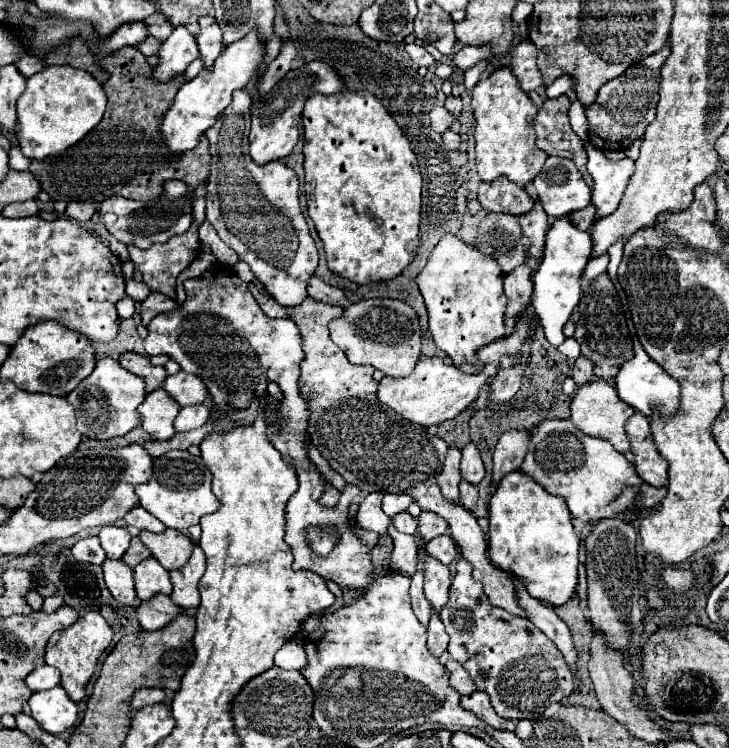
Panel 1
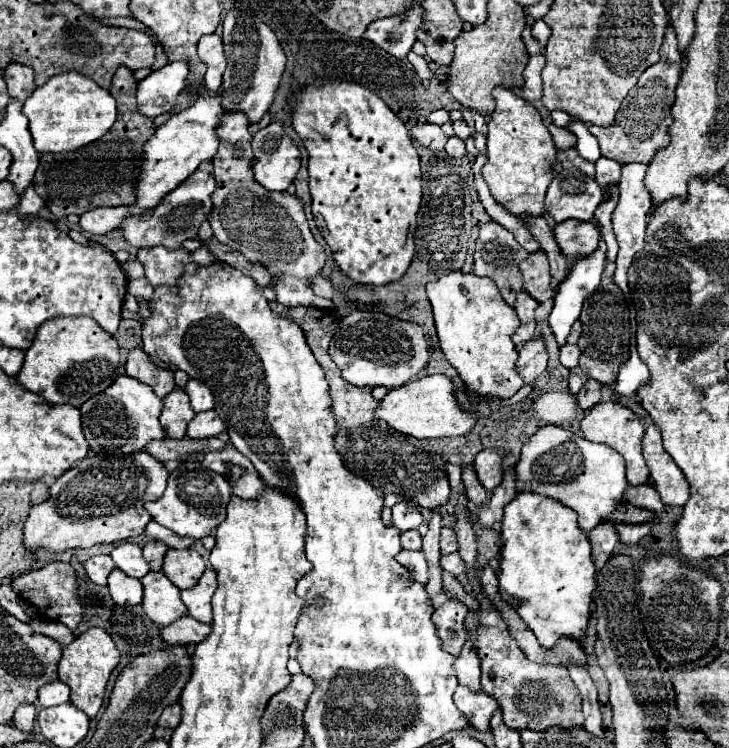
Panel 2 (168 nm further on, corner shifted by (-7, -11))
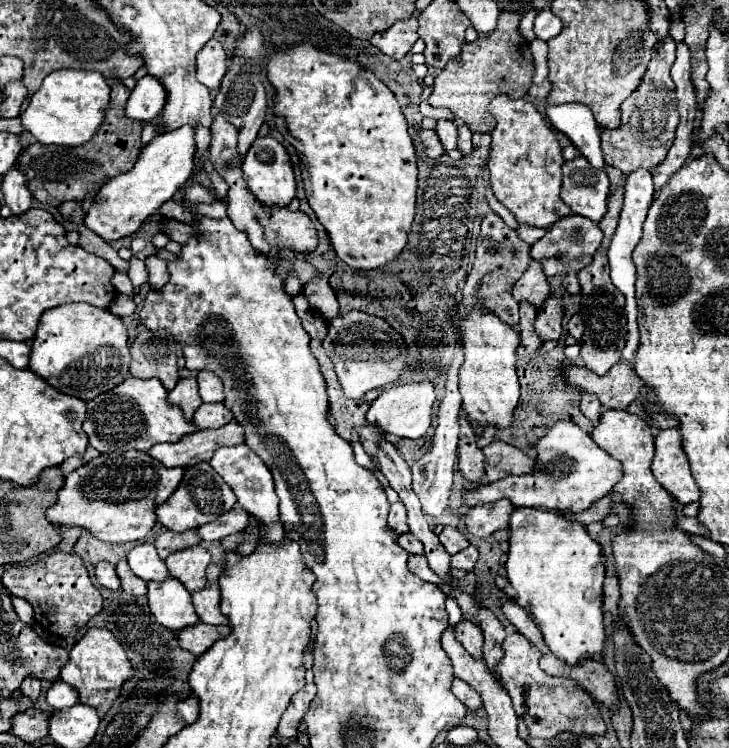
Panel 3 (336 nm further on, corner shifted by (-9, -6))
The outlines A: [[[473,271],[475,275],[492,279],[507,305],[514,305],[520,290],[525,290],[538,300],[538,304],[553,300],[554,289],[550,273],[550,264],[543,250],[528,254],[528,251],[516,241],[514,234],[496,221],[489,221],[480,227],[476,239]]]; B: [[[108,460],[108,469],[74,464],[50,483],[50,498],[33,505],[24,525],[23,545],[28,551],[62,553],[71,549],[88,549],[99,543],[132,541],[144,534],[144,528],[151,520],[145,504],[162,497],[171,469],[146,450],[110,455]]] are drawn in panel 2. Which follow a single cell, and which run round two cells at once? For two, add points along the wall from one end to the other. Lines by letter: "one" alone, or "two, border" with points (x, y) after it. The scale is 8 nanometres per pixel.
A: two, border (528, 254), (518, 266), (522, 276), (523, 289)
B: one

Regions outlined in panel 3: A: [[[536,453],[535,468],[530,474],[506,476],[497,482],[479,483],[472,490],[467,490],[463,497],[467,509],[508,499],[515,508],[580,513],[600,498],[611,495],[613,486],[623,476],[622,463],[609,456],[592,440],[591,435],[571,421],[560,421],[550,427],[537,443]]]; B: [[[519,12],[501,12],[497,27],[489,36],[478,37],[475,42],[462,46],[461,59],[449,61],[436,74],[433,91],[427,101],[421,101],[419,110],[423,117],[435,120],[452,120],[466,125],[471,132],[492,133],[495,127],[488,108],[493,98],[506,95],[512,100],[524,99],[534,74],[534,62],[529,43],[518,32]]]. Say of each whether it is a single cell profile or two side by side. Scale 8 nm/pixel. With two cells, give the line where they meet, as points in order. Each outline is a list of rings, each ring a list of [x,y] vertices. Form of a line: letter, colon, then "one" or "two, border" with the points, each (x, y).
A: one
B: two, border (426, 101), (434, 107), (445, 107), (453, 115), (454, 120)

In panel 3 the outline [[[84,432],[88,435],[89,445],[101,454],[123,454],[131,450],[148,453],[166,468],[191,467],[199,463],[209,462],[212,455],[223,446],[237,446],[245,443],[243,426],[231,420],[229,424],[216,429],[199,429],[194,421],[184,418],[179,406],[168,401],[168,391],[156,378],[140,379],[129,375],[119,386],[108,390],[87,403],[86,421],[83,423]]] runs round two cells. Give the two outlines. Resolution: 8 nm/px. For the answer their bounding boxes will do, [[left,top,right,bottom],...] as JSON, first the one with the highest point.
[[83,375,197,454],[147,419,245,468]]

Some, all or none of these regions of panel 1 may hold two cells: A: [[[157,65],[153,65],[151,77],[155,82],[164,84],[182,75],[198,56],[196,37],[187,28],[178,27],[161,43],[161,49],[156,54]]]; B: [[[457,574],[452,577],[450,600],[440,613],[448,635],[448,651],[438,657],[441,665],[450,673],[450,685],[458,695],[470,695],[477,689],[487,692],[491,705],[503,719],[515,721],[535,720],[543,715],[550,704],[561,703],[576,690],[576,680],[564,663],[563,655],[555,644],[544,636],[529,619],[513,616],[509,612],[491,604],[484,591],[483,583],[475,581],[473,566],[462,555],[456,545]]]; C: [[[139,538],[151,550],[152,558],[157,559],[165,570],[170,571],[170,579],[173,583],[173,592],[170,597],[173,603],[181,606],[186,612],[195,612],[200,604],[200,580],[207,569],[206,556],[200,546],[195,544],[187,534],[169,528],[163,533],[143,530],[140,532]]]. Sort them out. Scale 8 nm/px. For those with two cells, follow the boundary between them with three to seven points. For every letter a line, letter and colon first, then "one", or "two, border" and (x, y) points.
A: one
B: two, border (448, 650), (448, 653), (462, 665), (478, 688)
C: two, border (194, 543), (187, 561), (179, 569), (170, 571)

